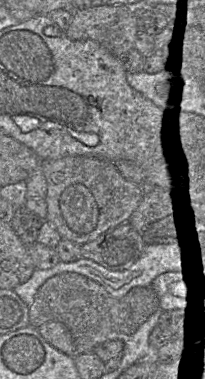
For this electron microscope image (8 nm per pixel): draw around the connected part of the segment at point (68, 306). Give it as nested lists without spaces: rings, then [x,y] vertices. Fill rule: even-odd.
[[[64,272],[50,277],[40,286],[29,307],[29,320],[34,327],[48,321],[63,323],[72,335],[78,355],[90,353],[96,346],[109,340],[127,340],[159,308],[159,298],[152,286],[134,287],[121,299],[116,299],[94,280],[76,272]]]

